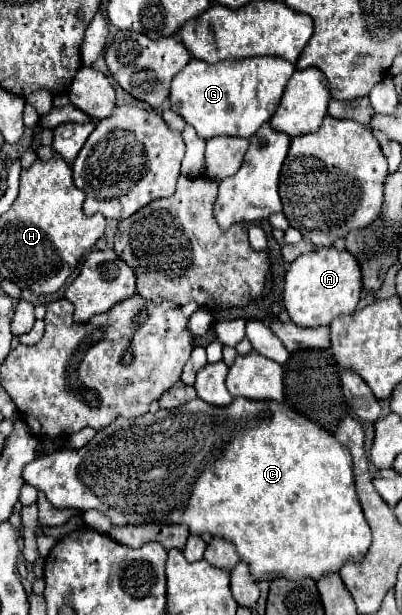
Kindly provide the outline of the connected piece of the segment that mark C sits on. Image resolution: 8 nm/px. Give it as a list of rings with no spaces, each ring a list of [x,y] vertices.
[[[199,397],[181,405],[179,409],[159,409],[157,413],[145,413],[135,419],[115,419],[109,427],[97,431],[97,435],[81,449],[57,449],[49,455],[41,455],[33,463],[29,463],[23,469],[25,483],[33,485],[37,491],[43,491],[45,497],[55,505],[57,509],[75,509],[75,511],[101,511],[111,519],[115,527],[123,525],[145,525],[145,523],[159,523],[159,525],[187,525],[191,535],[205,535],[221,537],[235,545],[237,555],[243,563],[249,565],[249,573],[253,579],[319,579],[325,573],[335,573],[341,569],[341,565],[349,559],[361,561],[371,545],[371,529],[369,523],[363,517],[357,493],[355,493],[355,479],[353,479],[353,467],[351,467],[351,455],[349,449],[343,447],[333,435],[329,435],[325,429],[315,425],[313,421],[305,419],[297,411],[293,411],[285,403],[275,401],[251,401],[251,399],[235,399],[229,407],[213,407]]]

